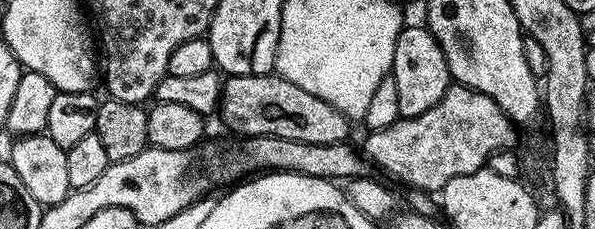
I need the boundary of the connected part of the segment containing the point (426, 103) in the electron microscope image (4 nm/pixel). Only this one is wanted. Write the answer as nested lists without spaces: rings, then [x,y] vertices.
[[[404,26],[402,33],[397,37],[390,78],[397,81],[397,102],[401,105],[399,113],[402,118],[417,117],[425,113],[425,109],[433,109],[433,105],[437,105],[437,101],[445,97],[453,80],[447,68],[445,53],[426,26]]]

